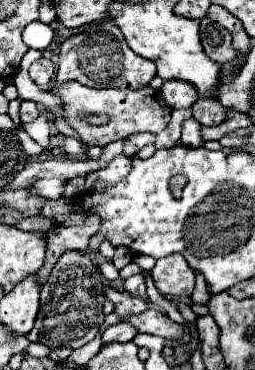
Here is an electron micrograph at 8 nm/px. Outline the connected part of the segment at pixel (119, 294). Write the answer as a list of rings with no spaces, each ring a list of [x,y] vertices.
[[[110,286],[106,290],[106,298],[114,304],[114,312],[118,316],[128,316],[128,314],[140,314],[144,312],[144,308],[148,308],[148,302],[144,302],[142,298],[136,298],[132,294],[126,294],[114,286]]]

